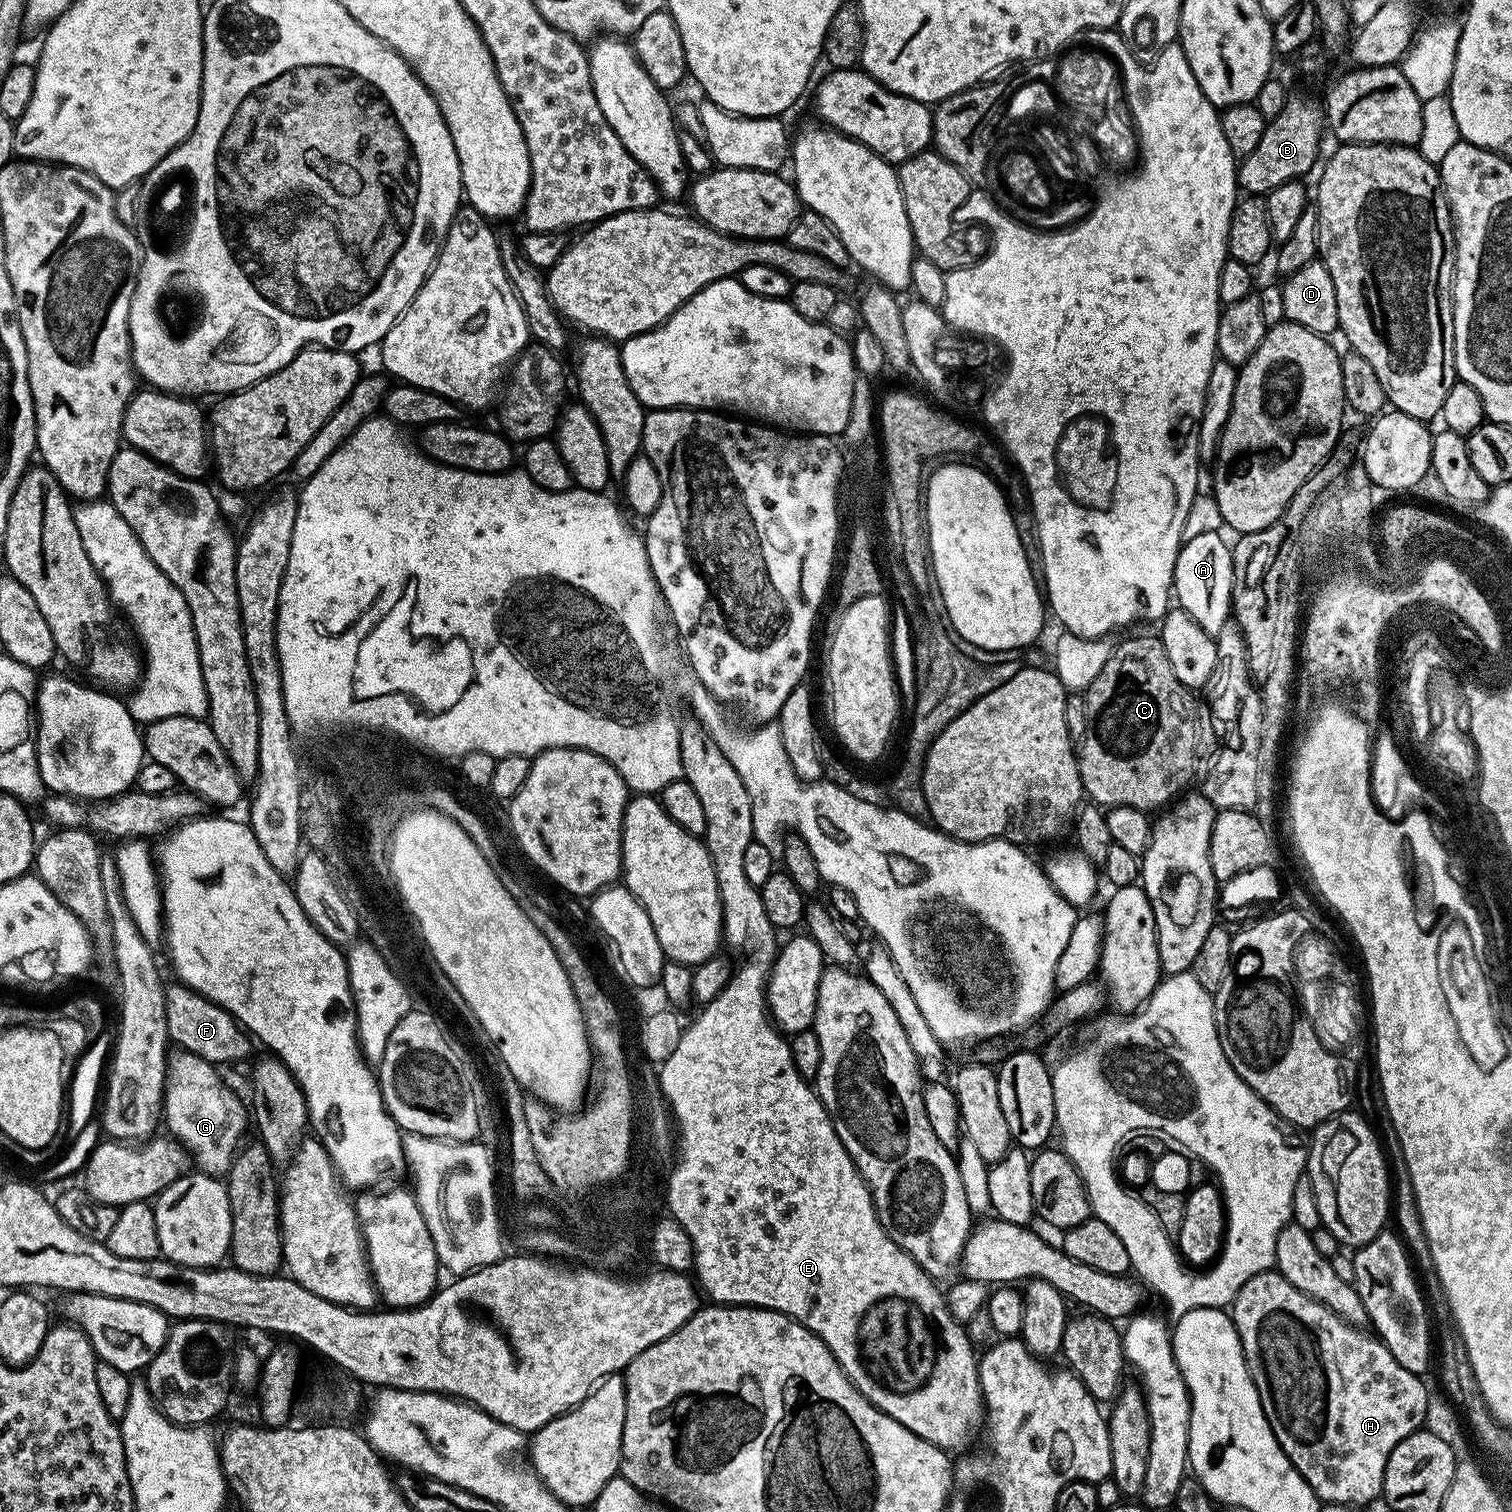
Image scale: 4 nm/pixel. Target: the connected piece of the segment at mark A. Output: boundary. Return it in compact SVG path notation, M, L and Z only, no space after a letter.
M1209 530L1206 534L1187 537L1181 543L1180 553L1176 559L1176 569L1172 575L1175 603L1184 608L1186 614L1190 614L1190 618L1194 618L1194 622L1198 622L1198 626L1202 626L1202 630L1206 630L1206 634L1210 634L1213 638L1224 629L1230 618L1228 611L1233 611L1234 608L1232 594L1232 585L1234 583L1234 573L1232 571L1233 549L1230 544L1228 548L1227 542L1220 535L1219 531Z

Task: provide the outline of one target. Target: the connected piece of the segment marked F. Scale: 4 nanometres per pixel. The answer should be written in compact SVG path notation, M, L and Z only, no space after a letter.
M172 982L164 989L164 1013L169 1041L177 1049L197 1055L206 1062L222 1066L236 1064L252 1052L254 1040L231 1014L185 984Z

